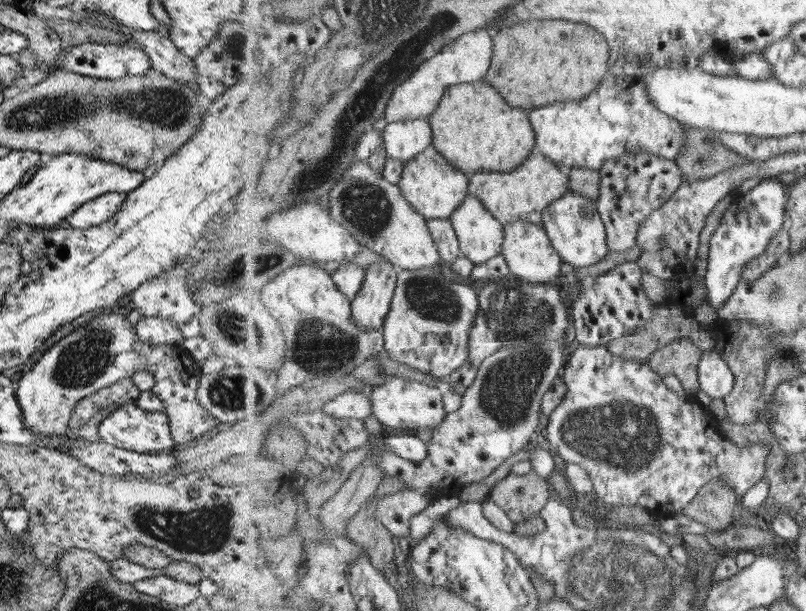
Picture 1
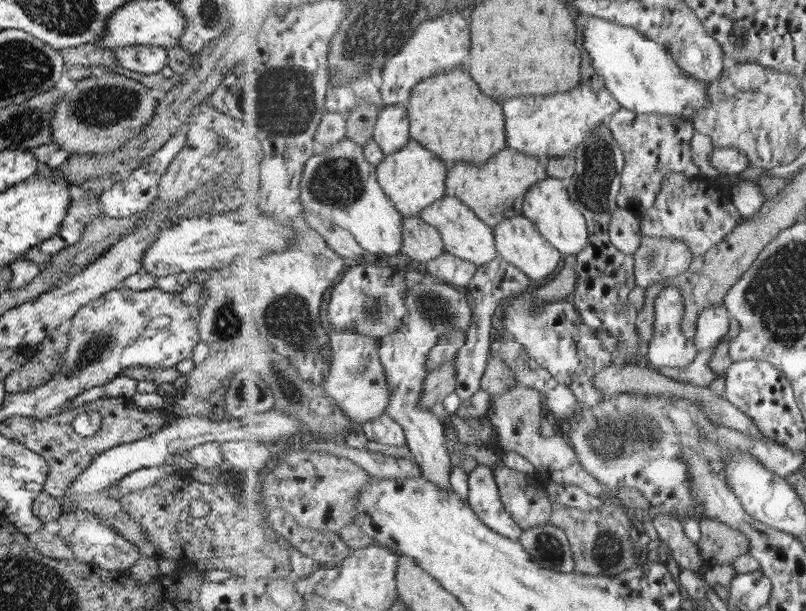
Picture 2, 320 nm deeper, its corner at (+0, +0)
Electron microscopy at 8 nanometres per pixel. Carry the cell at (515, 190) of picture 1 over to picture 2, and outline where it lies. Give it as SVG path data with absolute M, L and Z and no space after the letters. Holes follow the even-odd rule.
M510 147L499 151L484 165L459 163L450 165L446 182L446 195L457 197L472 208L489 226L496 227L501 221L524 214L525 195L533 184L549 178L546 162Z

